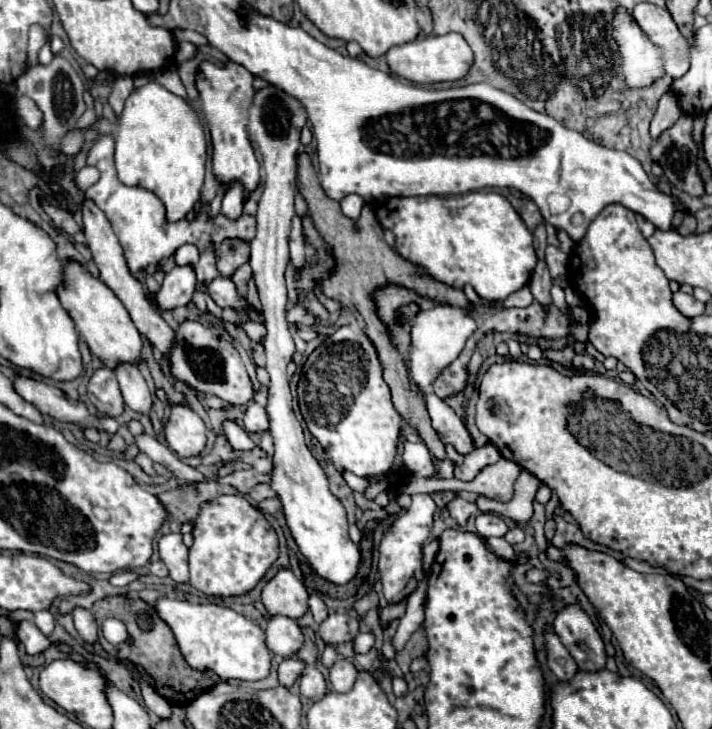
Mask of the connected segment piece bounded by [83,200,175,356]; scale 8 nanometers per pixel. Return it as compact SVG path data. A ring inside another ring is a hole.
M85 200L83 202L83 230L85 230L85 238L87 238L87 246L91 248L91 254L93 254L93 260L101 272L101 280L115 292L115 296L125 304L133 324L137 326L137 330L141 332L141 336L145 336L163 356L169 354L169 350L173 348L173 328L157 314L157 310L151 306L145 290L143 290L143 284L129 272L129 266L125 262L125 256L123 256L123 248L109 224L109 220L105 218L105 214L101 210L97 210L97 206L93 206L93 202Z

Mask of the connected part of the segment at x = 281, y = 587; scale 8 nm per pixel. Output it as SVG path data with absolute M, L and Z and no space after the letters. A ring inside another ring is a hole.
M279 568L261 592L261 600L269 614L281 614L295 620L307 612L307 598L309 594L303 582L287 568Z

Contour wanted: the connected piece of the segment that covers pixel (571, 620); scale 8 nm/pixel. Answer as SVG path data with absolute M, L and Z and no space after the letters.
M563 606L555 616L555 632L581 670L605 668L605 646L589 614L581 606Z

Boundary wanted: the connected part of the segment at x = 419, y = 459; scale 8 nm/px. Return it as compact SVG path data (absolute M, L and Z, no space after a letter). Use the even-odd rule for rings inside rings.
M423 442L403 444L403 462L415 476L431 476L433 474L433 460Z

